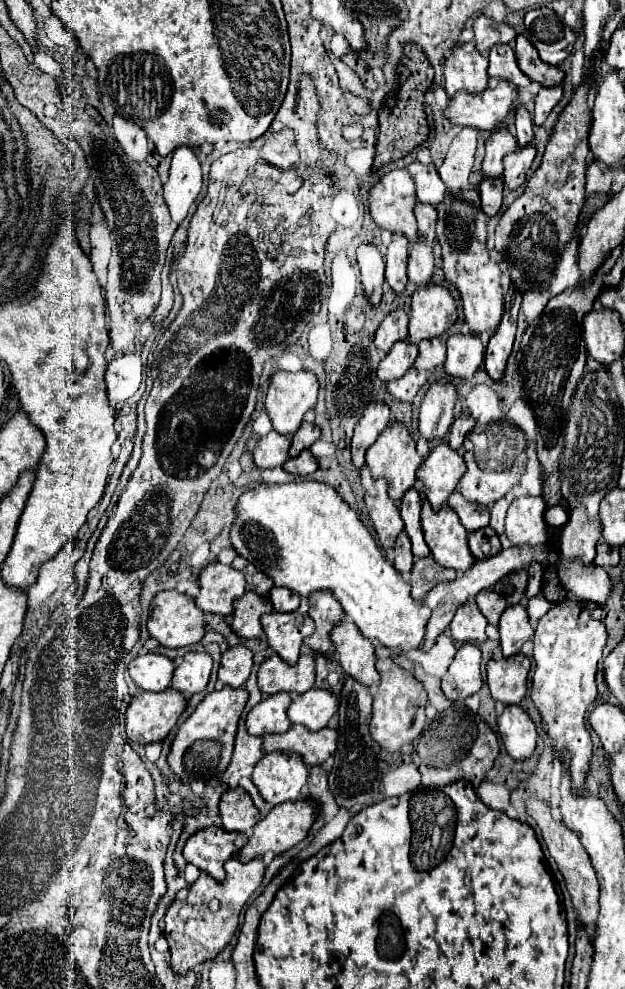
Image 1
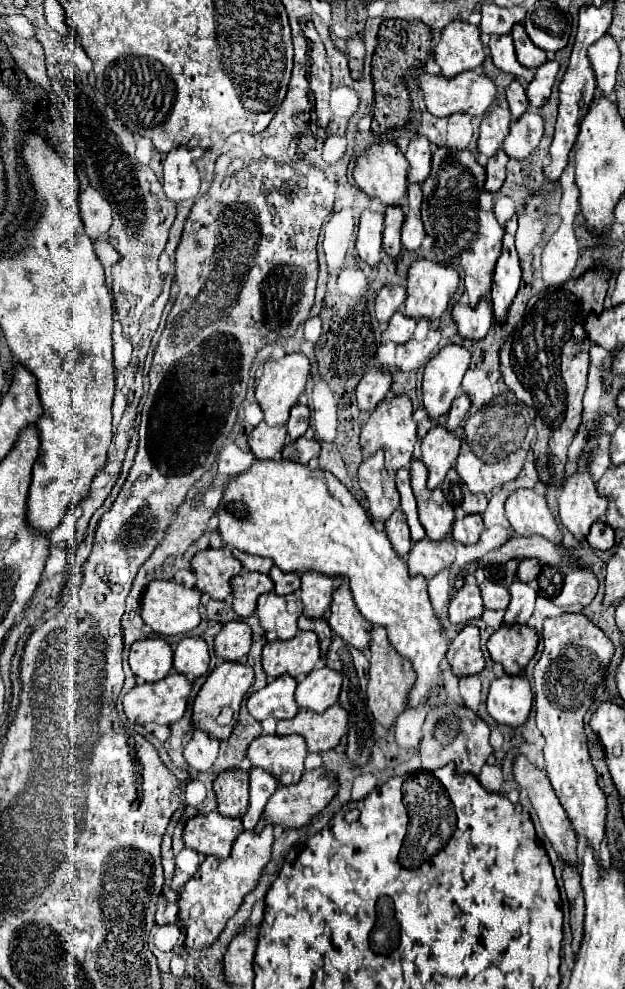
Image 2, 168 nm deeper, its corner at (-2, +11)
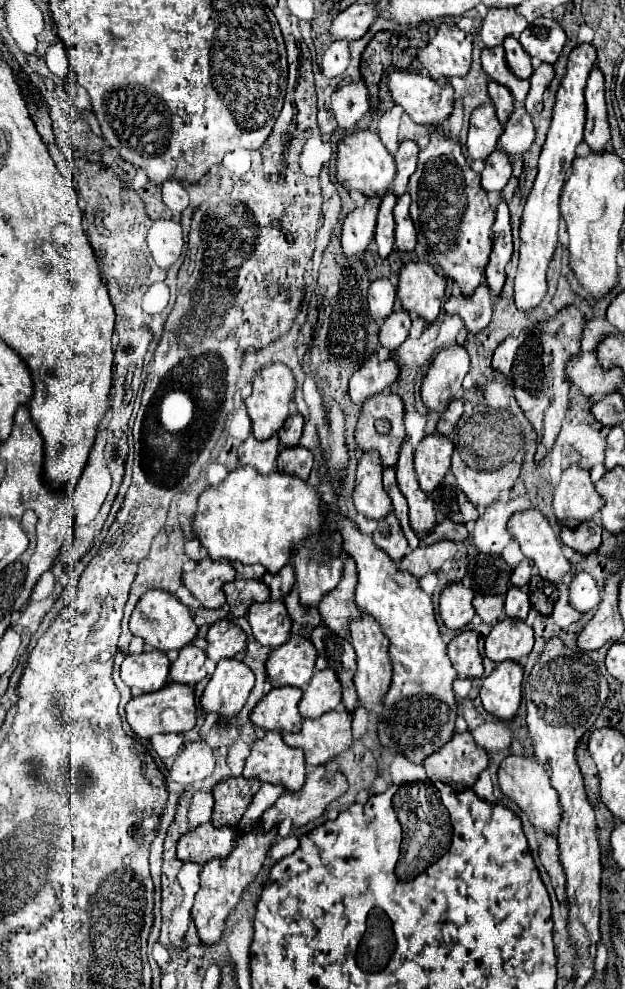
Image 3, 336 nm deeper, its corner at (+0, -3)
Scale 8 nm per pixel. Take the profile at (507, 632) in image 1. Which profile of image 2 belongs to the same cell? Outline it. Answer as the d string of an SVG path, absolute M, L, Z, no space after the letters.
M516 580L510 586L510 604L506 608L504 622L508 626L526 624L534 612L534 602L536 602L536 590L532 590L528 584Z

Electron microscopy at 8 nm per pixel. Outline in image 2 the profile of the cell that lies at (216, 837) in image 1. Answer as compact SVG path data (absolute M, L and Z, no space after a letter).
M214 810L210 814L198 814L186 822L184 844L202 856L216 856L224 860L230 856L230 848L242 832L242 820L226 818Z

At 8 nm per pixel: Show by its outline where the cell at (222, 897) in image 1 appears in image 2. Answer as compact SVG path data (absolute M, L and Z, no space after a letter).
M266 826L260 834L254 834L252 830L244 830L236 838L232 852L226 860L218 860L214 856L208 856L200 864L198 872L186 882L186 888L178 898L178 908L180 908L178 918L184 922L184 928L186 928L184 946L188 950L208 948L220 936L226 922L240 908L244 896L256 888L258 878L270 860L272 842L274 842L272 826Z

